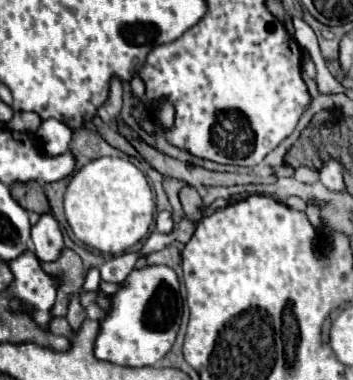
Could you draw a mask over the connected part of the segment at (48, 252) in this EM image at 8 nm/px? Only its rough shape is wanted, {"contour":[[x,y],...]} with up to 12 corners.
{"contour":[[43,214],[31,240],[39,262],[55,262],[65,248],[59,224]]}

